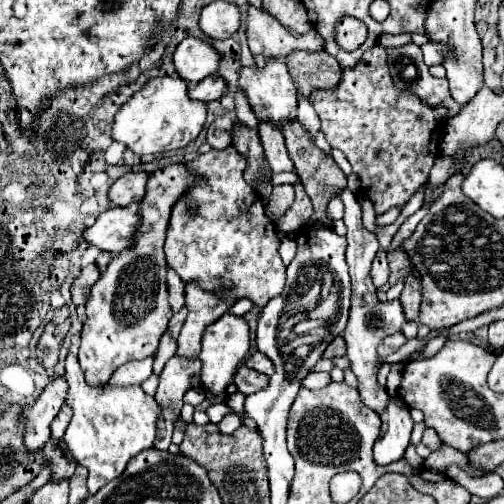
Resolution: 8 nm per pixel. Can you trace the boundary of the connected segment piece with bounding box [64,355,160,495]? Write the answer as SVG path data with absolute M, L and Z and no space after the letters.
M74 355L66 357L66 383L68 383L68 395L66 395L66 405L72 407L72 419L64 435L64 443L72 457L76 459L78 465L84 465L90 475L88 475L88 493L94 495L100 487L110 483L112 479L120 477L132 457L136 457L140 451L150 449L156 441L156 415L160 415L160 407L154 401L154 397L146 395L142 387L132 385L132 387L88 387L84 381L84 373L80 369L80 363Z

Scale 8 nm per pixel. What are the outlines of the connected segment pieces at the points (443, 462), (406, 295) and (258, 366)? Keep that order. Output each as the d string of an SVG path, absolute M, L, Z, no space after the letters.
M440 445L434 453L430 453L428 459L424 459L424 465L430 469L430 471L436 471L436 473L444 473L448 465L458 465L464 473L468 473L470 477L482 477L486 475L488 471L476 471L476 467L472 467L472 463L468 463L468 455L448 447L448 445Z
M410 275L404 283L404 291L400 295L400 303L404 307L404 315L408 321L418 321L420 315L420 285L414 275Z
M256 351L254 355L250 355L244 363L246 363L250 369L256 369L256 371L268 375L268 377L272 375L272 361L270 361L264 353L260 353L260 351Z

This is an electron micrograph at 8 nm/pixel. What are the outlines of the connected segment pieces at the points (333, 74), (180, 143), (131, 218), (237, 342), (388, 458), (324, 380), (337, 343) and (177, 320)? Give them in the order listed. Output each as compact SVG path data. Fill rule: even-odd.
M292 51L286 57L286 65L296 81L298 93L306 99L318 89L332 89L340 83L342 67L324 51Z
M154 77L140 91L136 91L128 103L114 117L112 137L128 145L138 155L164 153L186 147L194 141L206 123L206 103L188 99L188 83L176 77Z
M112 207L104 211L92 227L84 231L84 239L104 251L120 253L132 247L132 239L140 227L140 213L128 207Z
M226 313L216 323L212 323L212 327L206 329L204 339L202 339L202 351L198 357L202 361L200 379L202 379L202 385L208 393L218 397L226 391L226 387L234 381L236 367L248 355L248 347L250 347L250 329L248 329L248 321L244 317Z
M394 399L388 409L380 415L382 431L374 445L374 461L378 465L390 465L404 457L406 447L410 445L412 433L412 417L406 407L396 407Z
M312 371L312 373L308 373L308 377L302 381L302 387L306 387L306 389L320 389L320 387L326 387L330 381L332 381L332 379L330 379L328 373L316 373L316 371Z
M340 335L340 337L336 337L336 339L328 345L328 349L324 351L322 357L326 357L326 359L336 359L336 357L342 357L342 355L346 355L346 351L344 351L344 337Z
M182 307L179 312L175 313L169 321L168 328L172 337L177 341L180 330L185 322L188 314L188 309Z

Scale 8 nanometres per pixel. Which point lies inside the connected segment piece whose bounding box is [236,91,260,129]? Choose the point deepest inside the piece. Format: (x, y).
(243, 112)

